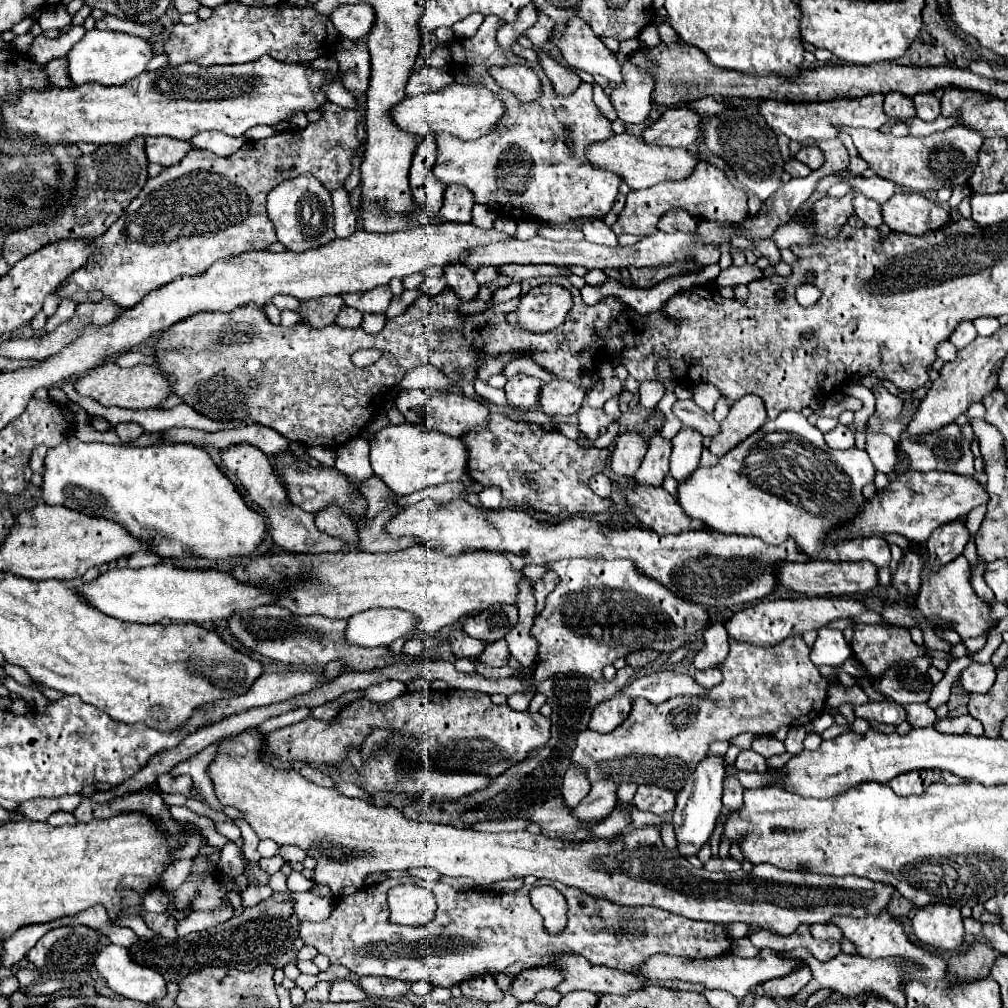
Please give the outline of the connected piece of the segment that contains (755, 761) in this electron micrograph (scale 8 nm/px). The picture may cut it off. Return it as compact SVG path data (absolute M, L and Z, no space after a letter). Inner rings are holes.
M748 749L748 751L740 751L740 755L738 755L734 767L740 769L740 771L756 771L756 773L762 773L762 771L768 769L766 759L764 759L760 753L752 751L752 749Z

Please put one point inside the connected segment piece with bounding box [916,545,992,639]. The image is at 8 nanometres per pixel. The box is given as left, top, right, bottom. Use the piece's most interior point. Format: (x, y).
(946, 591)

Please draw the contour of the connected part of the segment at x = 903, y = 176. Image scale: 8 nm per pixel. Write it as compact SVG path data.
M966 125L924 137L894 137L872 129L848 129L848 133L854 139L860 157L870 165L870 169L874 169L878 177L884 177L912 191L924 191L932 181L942 185L966 183L974 171L974 165L978 163L978 149L984 141L980 133L968 129Z

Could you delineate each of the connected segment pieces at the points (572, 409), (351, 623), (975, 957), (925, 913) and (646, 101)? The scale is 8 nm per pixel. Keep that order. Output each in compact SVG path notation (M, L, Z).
M552 379L550 383L542 385L538 405L546 415L574 415L582 401L586 391L572 381L566 379Z
M368 609L348 619L346 641L358 647L386 647L416 629L416 617L400 609Z
M972 945L968 951L954 953L948 959L948 979L952 985L966 981L980 981L990 977L990 969L998 951L988 945Z
M926 905L916 909L912 919L916 937L930 947L942 951L958 951L964 947L964 923L960 909L950 905Z
M628 64L628 68L621 71L624 81L615 86L610 101L618 113L618 119L624 123L638 123L638 119L646 119L650 113L654 79L634 64Z

